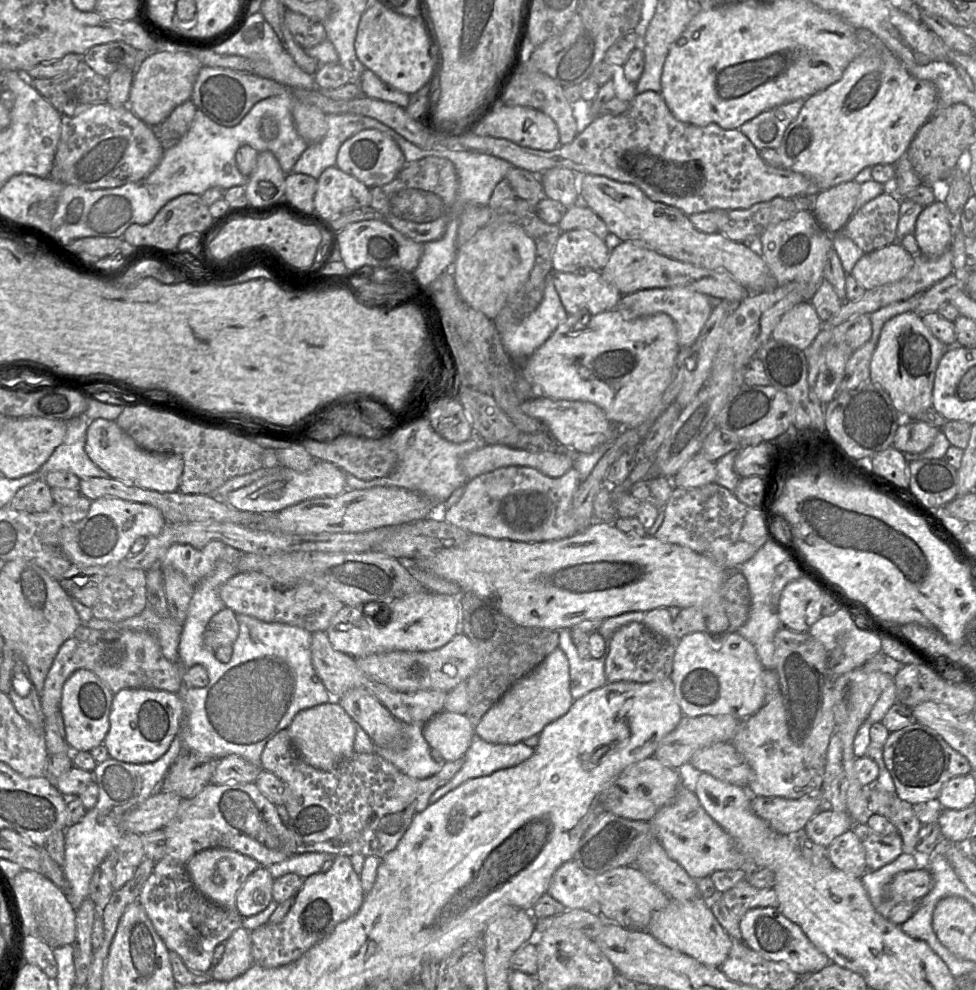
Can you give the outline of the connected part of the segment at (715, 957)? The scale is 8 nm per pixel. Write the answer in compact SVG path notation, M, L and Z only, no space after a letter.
M700 896L688 901L671 900L665 908L652 915L647 930L667 947L713 967L721 967L729 955L733 942L713 914L709 902Z

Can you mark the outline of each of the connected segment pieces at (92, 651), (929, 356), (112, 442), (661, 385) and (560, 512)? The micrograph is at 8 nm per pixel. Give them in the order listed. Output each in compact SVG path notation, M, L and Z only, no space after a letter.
M81 625L61 645L45 678L40 702L46 719L60 710L64 683L79 669L92 671L113 694L122 689L151 689L179 694L182 689L180 663L165 658L153 634L127 629L97 630Z
M914 311L899 314L882 327L870 361L869 380L880 385L890 396L903 420L916 420L924 410L932 407L932 392L939 361L951 346L932 335Z
M95 419L87 428L85 452L109 477L158 492L178 490L184 461L177 454L152 453L141 449L115 421Z
M619 310L599 314L577 313L559 325L553 334L521 366L525 379L539 387L541 394L557 400L591 402L599 406L619 431L642 424L661 401L673 377L673 368L680 352L677 329L665 313L628 320Z
M509 466L482 474L464 485L461 498L440 515L469 534L520 542L545 542L579 532L572 517L573 497L583 481L573 467L561 477L550 477L535 468Z

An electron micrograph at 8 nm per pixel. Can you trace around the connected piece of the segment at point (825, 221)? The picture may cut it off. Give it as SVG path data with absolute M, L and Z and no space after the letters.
M855 180L820 191L813 202L813 214L828 232L841 232L850 217L860 194L861 184Z

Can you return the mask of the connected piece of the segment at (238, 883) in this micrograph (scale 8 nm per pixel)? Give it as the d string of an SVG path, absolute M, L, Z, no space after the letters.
M211 848L192 856L186 864L187 872L208 899L227 909L236 910L236 895L250 874L261 865L253 858L233 850Z

